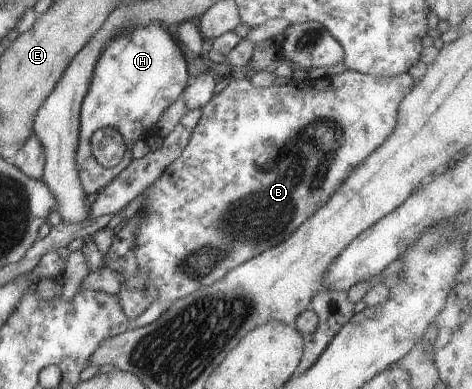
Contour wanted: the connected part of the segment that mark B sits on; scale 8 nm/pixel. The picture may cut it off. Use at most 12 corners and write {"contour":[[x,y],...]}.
{"contour":[[409,73],[225,82],[151,184],[171,304],[284,242],[392,134]]}

